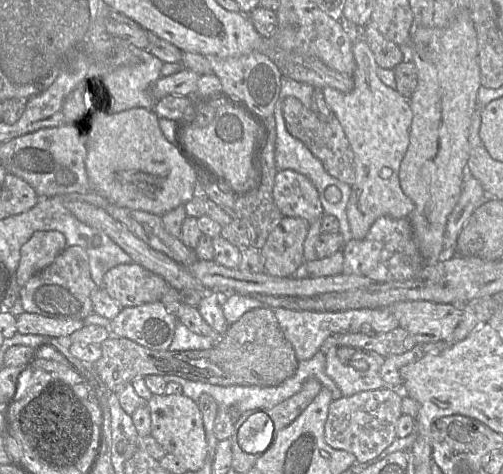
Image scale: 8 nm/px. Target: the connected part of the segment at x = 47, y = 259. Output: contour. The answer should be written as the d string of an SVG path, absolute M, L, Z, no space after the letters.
M57 230L38 231L21 248L16 271L17 283L24 285L33 275L49 266L66 249L67 240Z

